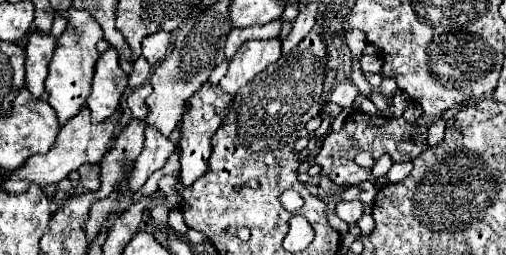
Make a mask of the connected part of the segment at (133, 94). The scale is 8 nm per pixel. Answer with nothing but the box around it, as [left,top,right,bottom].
[124,85,150,121]

